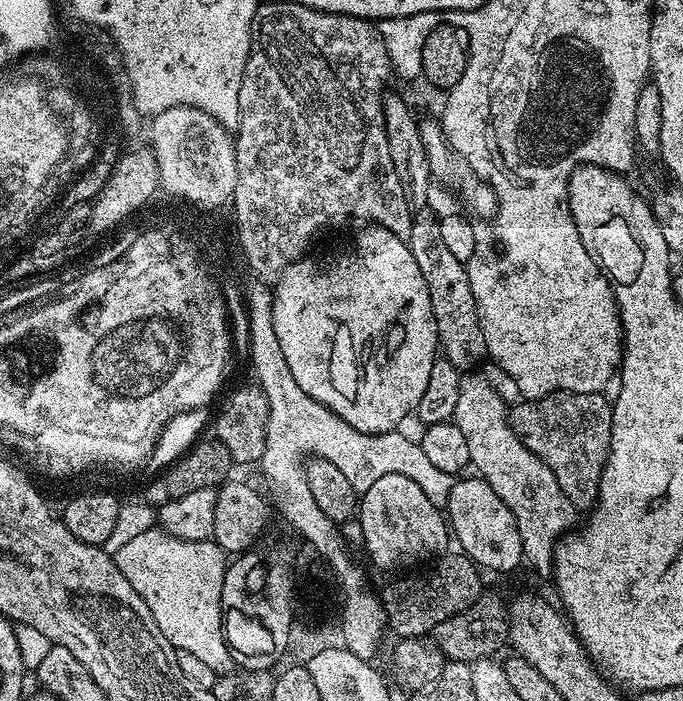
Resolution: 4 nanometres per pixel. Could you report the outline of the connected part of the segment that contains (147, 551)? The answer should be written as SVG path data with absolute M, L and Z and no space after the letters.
M155 526L127 542L114 559L126 582L150 606L158 630L173 648L195 654L218 674L233 667L234 653L224 641L224 616L220 612L226 553L219 545L211 539L180 540Z

